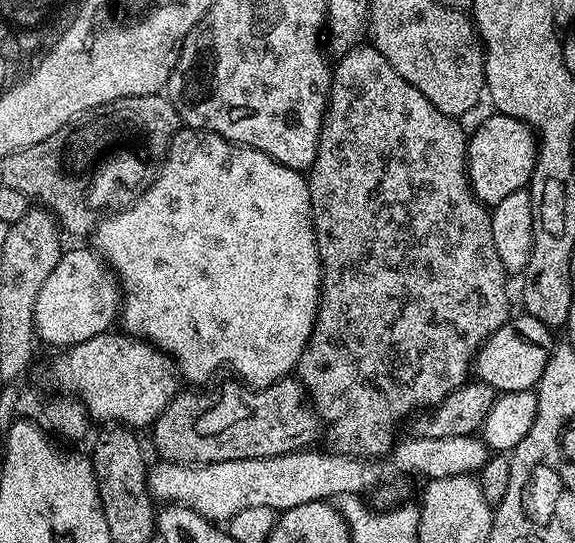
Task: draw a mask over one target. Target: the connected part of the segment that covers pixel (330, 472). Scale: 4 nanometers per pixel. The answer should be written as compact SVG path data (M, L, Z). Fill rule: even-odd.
M479 435L451 436L450 438L418 438L412 436L408 440L401 439L392 451L383 458L365 458L363 456L341 456L339 452L323 450L301 450L287 452L281 456L270 458L246 458L230 462L214 462L213 464L171 464L169 460L153 463L148 469L148 491L160 502L179 502L193 508L213 522L227 522L234 514L246 510L250 506L270 506L277 510L302 506L315 500L331 501L342 494L365 494L375 484L388 480L391 476L424 476L428 480L437 480L447 476L462 476L479 473L488 461L490 449Z

